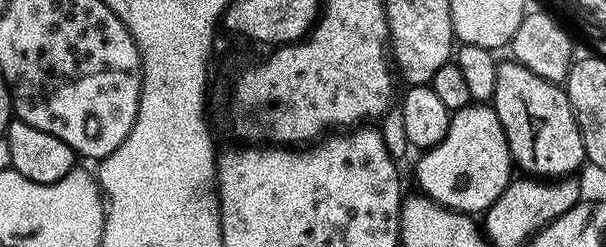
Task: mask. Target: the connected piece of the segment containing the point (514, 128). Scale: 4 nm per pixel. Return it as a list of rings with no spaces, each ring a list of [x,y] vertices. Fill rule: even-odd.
[[[515,62],[501,63],[497,70],[497,90],[491,103],[502,122],[502,138],[508,144],[507,155],[520,168],[580,168],[588,155],[584,139],[570,106],[567,91],[561,85],[538,78],[526,66]]]

